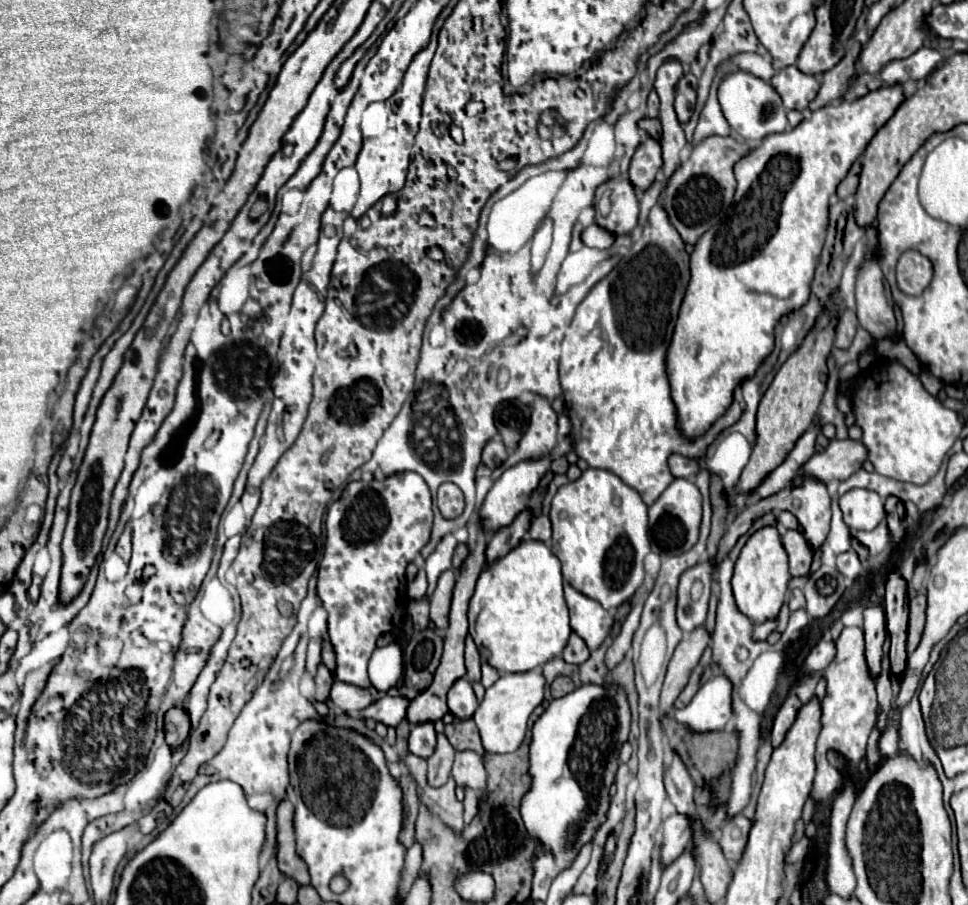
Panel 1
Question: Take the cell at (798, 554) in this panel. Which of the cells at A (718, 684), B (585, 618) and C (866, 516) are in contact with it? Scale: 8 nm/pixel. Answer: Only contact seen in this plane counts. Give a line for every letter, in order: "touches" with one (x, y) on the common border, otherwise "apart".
A: apart
B: apart
C: apart

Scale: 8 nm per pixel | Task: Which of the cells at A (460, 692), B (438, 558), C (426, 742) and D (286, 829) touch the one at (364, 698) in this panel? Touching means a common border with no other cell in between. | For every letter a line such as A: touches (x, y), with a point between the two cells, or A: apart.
A: apart
B: apart
C: apart
D: apart

